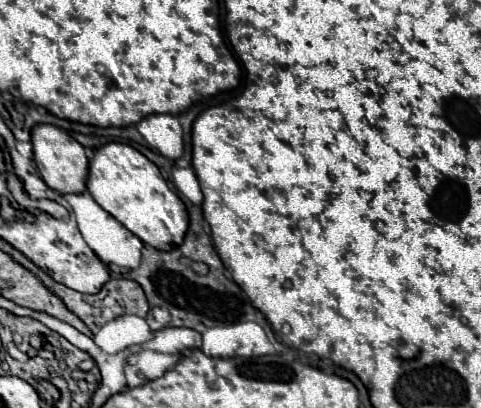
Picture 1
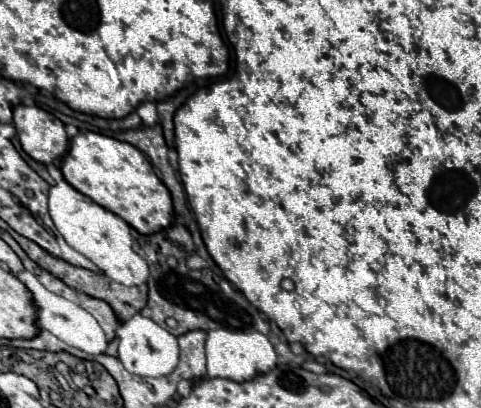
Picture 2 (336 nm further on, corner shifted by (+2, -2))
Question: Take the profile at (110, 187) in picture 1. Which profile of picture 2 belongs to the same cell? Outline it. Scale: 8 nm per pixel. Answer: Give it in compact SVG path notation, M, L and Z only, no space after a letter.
M78 132L70 140L70 148L60 160L60 170L70 186L124 218L140 234L152 234L168 228L174 220L168 188L158 180L146 156L128 142L120 142L96 132Z

